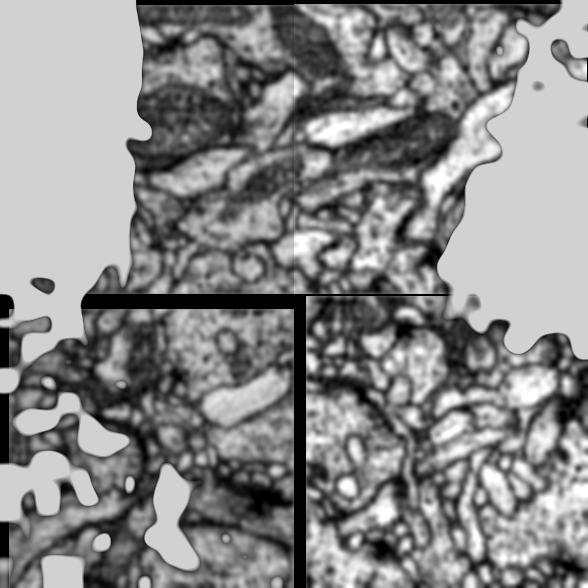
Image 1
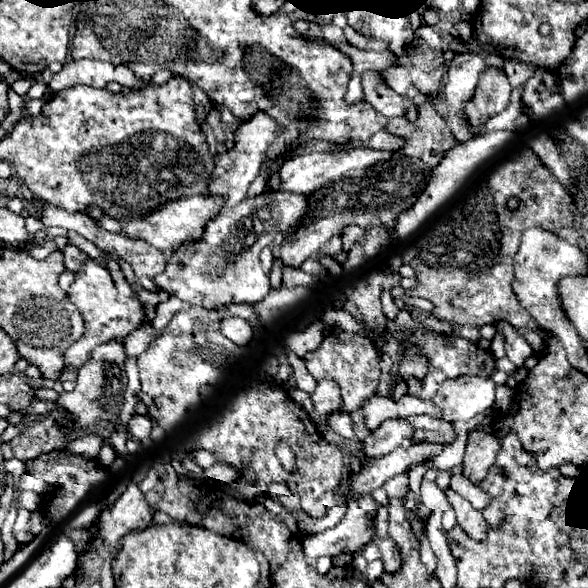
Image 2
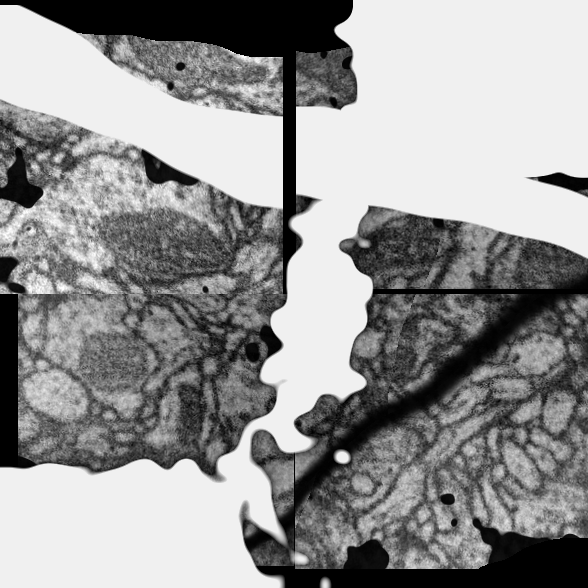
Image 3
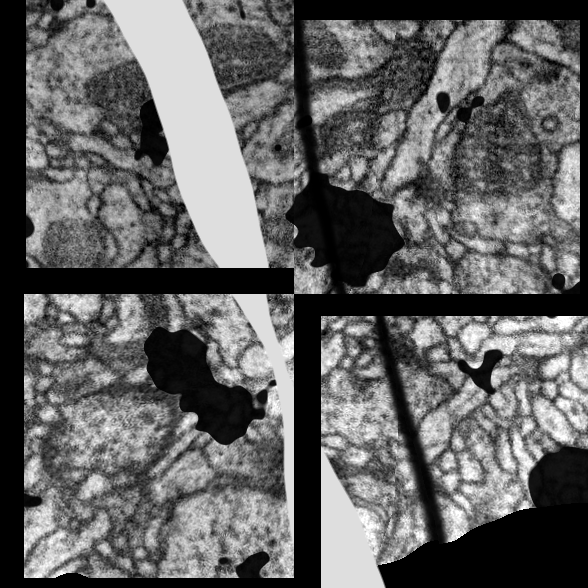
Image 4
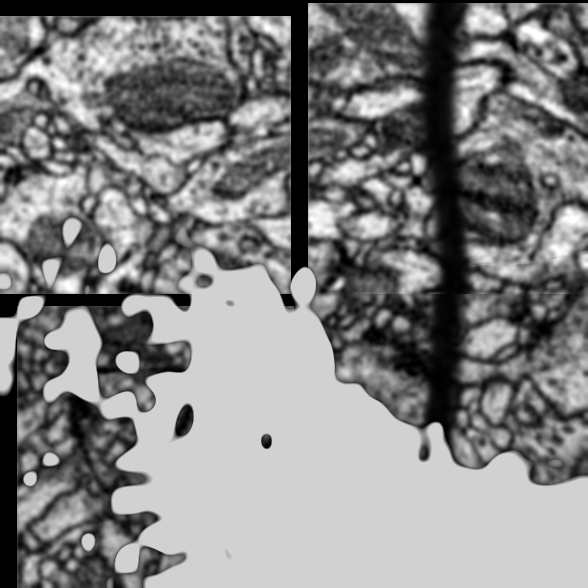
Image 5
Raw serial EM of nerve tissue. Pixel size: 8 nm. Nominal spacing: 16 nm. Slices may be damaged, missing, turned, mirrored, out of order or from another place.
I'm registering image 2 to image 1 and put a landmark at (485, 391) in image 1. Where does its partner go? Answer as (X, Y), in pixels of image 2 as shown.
(419, 401)

